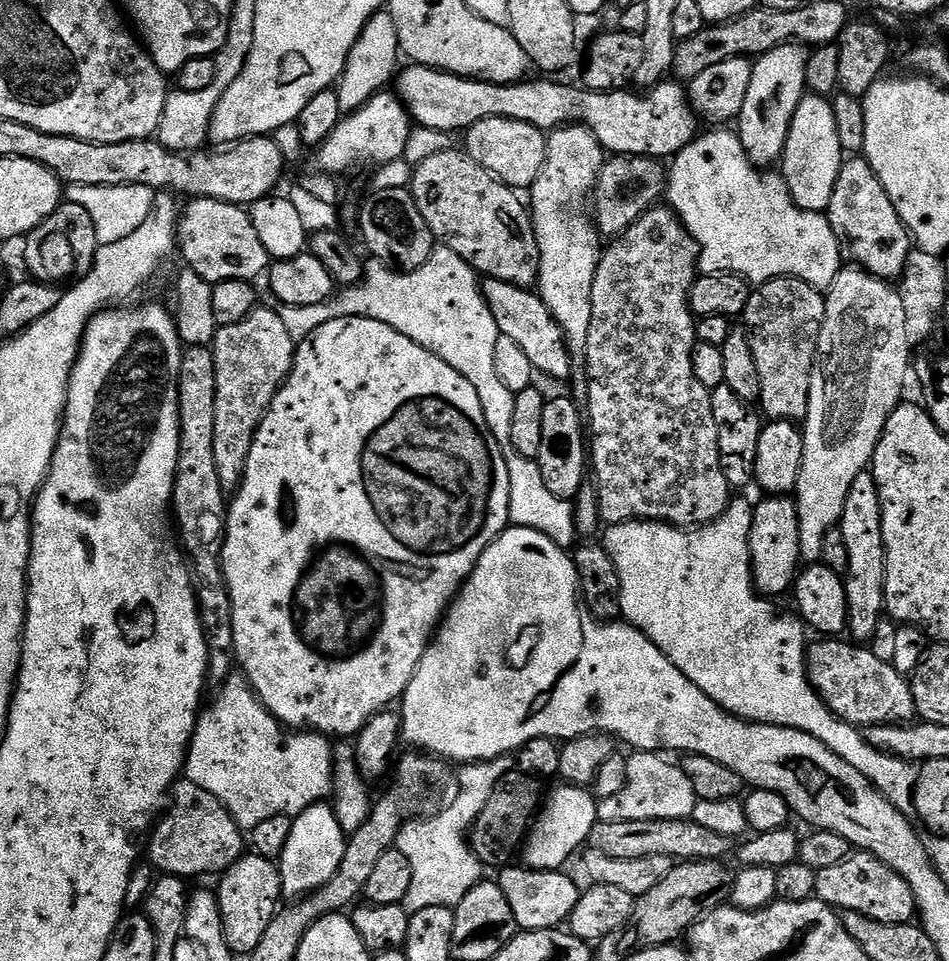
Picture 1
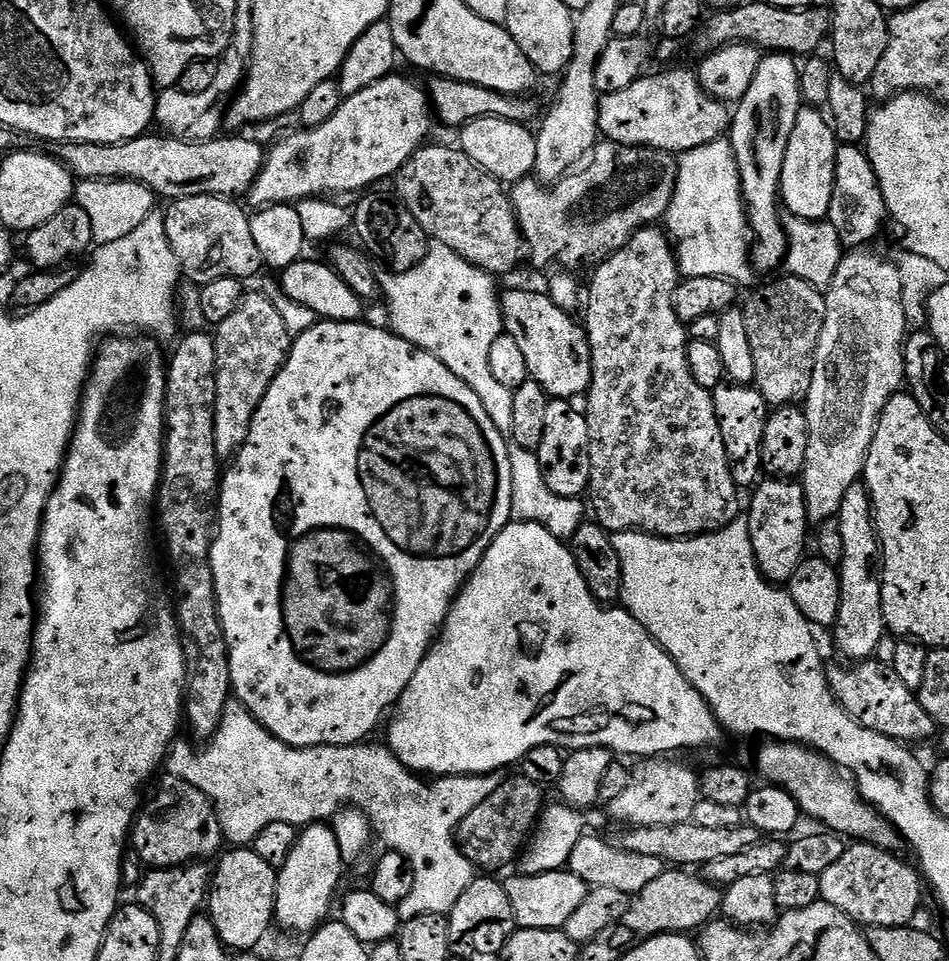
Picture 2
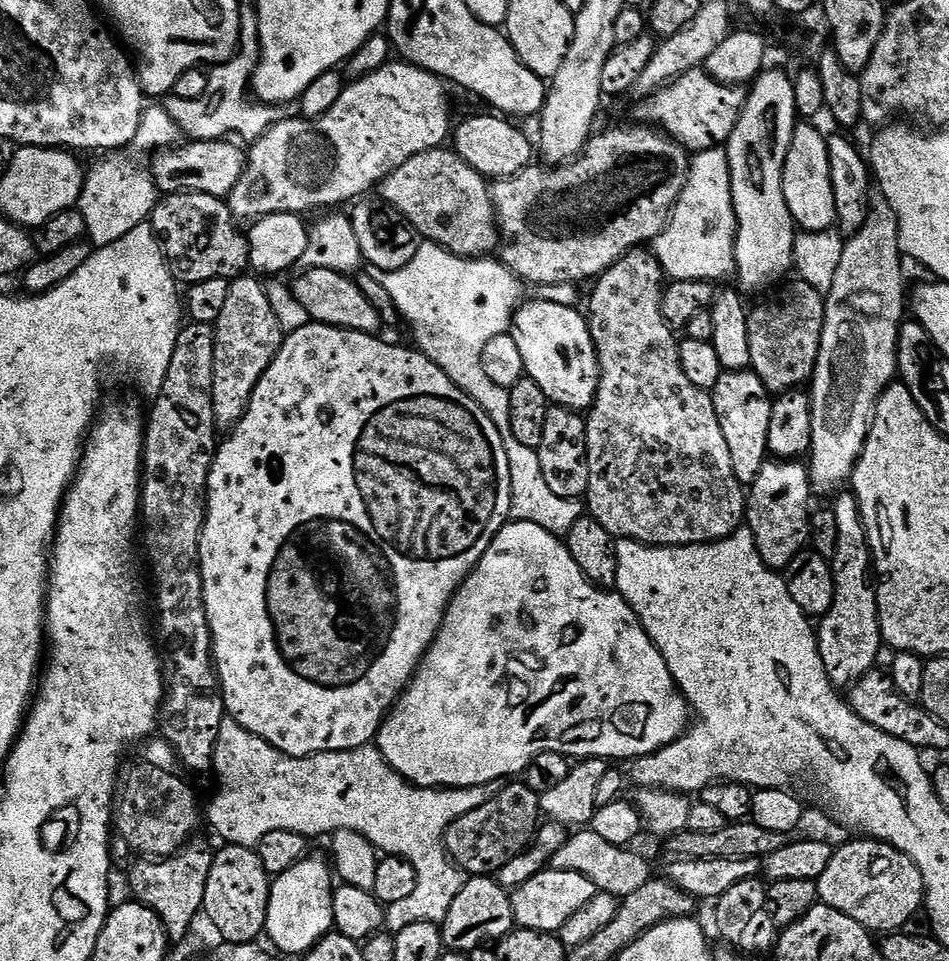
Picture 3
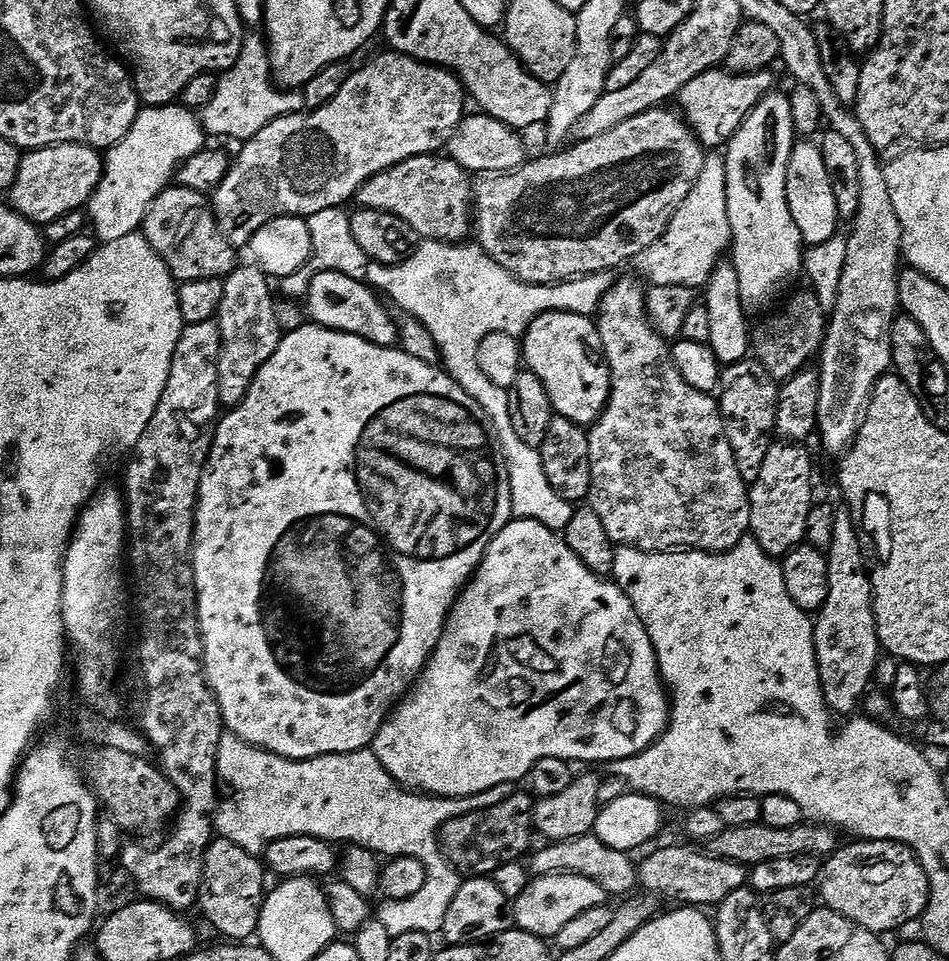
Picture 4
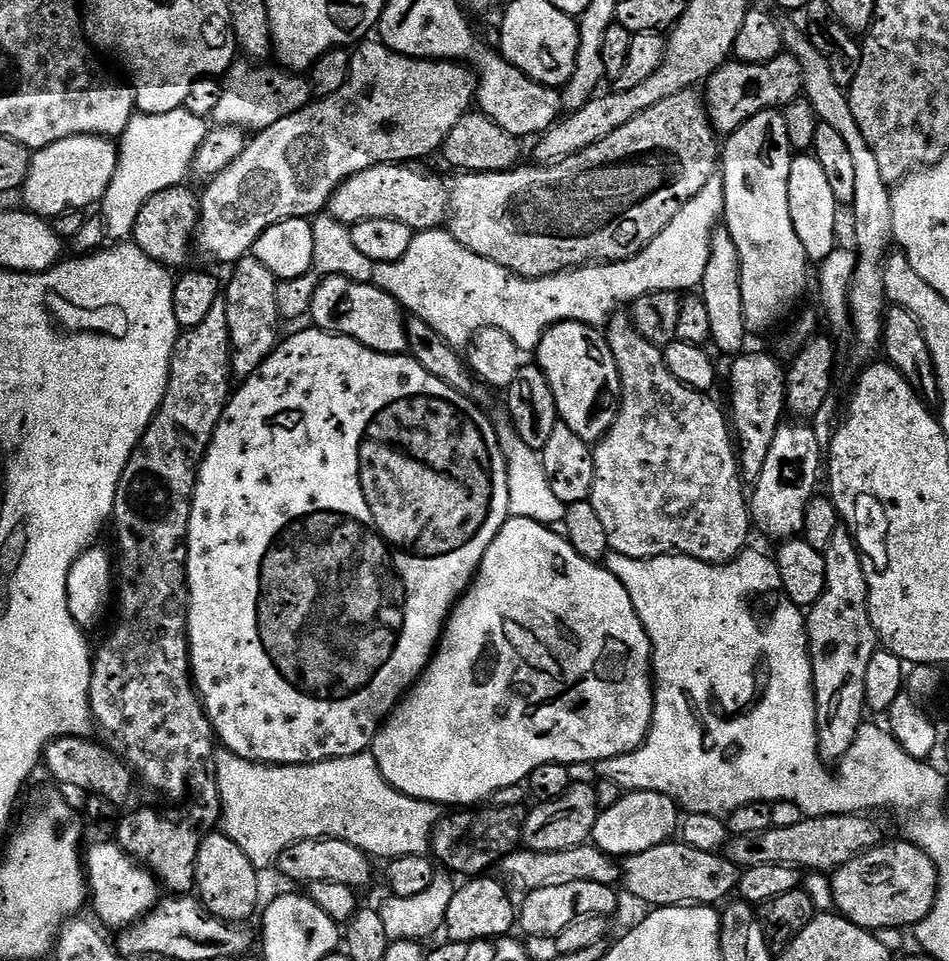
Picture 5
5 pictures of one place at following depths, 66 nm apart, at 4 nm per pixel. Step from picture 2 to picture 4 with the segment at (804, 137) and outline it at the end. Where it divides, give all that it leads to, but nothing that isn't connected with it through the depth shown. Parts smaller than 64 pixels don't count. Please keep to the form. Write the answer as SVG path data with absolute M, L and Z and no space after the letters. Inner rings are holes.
M797 142L792 148L786 170L786 198L794 226L802 234L805 245L830 242L838 235L842 221L838 214L838 202L834 202L834 189L830 187L830 174L826 174L826 162L822 162L822 150L816 142Z

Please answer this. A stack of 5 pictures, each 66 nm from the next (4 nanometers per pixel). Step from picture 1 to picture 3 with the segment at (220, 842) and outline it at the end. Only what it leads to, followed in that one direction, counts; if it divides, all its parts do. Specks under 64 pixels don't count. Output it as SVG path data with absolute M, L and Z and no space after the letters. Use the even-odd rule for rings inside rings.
M143 762L130 768L123 773L122 791L114 805L115 831L129 843L133 853L141 857L173 856L197 835L200 820L202 824L202 804L200 808L195 790L180 774L158 770Z

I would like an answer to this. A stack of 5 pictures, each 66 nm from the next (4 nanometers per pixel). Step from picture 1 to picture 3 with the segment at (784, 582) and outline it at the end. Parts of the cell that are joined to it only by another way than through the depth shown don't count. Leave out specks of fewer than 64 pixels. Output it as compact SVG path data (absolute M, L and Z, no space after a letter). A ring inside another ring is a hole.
M769 459L746 492L746 527L754 534L758 554L768 568L787 570L790 562L810 544L814 503L812 477L803 463Z

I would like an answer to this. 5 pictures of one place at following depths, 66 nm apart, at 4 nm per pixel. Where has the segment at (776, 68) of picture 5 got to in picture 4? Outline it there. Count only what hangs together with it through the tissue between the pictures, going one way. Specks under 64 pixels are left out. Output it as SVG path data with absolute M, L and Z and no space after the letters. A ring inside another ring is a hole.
M723 67L712 68L706 74L698 74L691 82L682 86L678 97L678 111L685 124L692 129L706 150L720 150L732 141L742 122L762 102L762 98L773 95L776 80L771 71L729 72Z

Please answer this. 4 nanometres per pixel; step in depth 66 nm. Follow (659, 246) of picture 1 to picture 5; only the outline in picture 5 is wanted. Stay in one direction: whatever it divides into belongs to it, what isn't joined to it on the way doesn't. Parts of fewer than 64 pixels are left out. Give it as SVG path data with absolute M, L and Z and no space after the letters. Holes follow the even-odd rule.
M617 314L608 321L606 339L614 354L614 362L618 366L620 375L620 409L614 418L614 426L610 426L607 434L597 440L593 447L592 457L596 473L590 499L595 512L598 513L598 519L602 522L602 527L606 529L609 549L626 558L638 558L639 560L649 560L655 556L689 556L707 564L729 564L735 556L739 556L749 547L748 531L751 533L754 525L750 519L750 500L746 495L746 485L740 479L738 452L734 447L734 436L730 431L730 422L726 417L725 409L723 412L711 400L713 398L711 395L695 392L682 382L678 382L678 378L674 378L674 374L670 374L670 370L666 367L663 351L658 346L646 342L646 338L642 338L642 334L638 334L638 330L632 325L632 321L627 315Z

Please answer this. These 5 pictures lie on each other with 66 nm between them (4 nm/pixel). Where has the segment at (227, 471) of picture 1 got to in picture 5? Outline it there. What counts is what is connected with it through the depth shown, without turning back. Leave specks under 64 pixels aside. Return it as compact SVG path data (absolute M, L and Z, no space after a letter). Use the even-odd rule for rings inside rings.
M251 254L231 265L232 277L226 280L222 299L226 306L226 323L230 325L230 342L232 343L232 364L230 372L233 377L243 378L254 374L262 362L277 346L276 331L282 325L278 308L278 281L276 275L258 258Z

